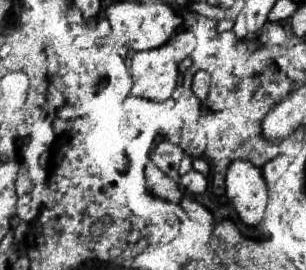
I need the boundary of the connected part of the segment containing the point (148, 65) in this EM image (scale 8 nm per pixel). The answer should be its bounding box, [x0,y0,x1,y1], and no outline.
[130,30,196,100]

